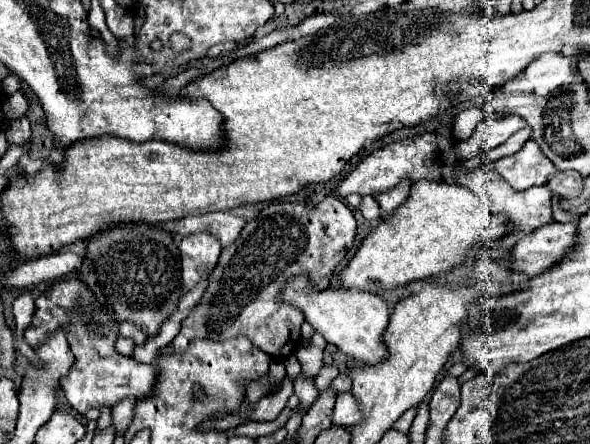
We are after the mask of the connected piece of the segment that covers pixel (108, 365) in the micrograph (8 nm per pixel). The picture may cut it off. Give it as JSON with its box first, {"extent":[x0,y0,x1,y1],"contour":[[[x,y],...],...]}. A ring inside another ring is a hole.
{"extent":[25,279,157,413],"contour":[[[77,279],[55,283],[51,289],[43,291],[35,299],[35,317],[25,333],[29,345],[35,345],[43,333],[51,333],[55,325],[67,325],[71,351],[75,353],[75,365],[71,373],[63,377],[65,399],[77,413],[87,413],[89,409],[99,409],[103,405],[115,407],[121,399],[139,401],[153,393],[157,385],[157,365],[143,365],[133,357],[123,357],[115,351],[115,339],[119,337],[119,323],[107,315],[93,293]]]}

